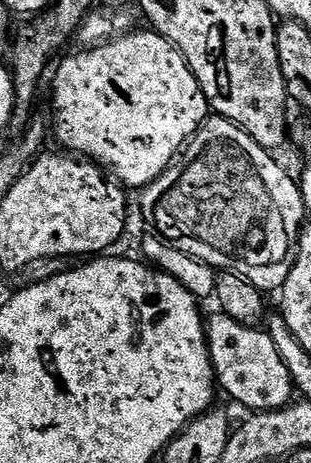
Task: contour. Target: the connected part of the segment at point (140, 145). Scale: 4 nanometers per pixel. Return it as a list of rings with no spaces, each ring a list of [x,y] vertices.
[[[156,31],[148,32],[118,36],[103,45],[81,51],[85,53],[67,58],[53,77],[51,133],[54,138],[57,136],[61,144],[58,146],[100,165],[106,171],[112,173],[113,169],[112,176],[129,191],[151,184],[156,177],[164,178],[165,168],[174,164],[173,156],[211,113],[209,101],[183,55],[169,38]]]

